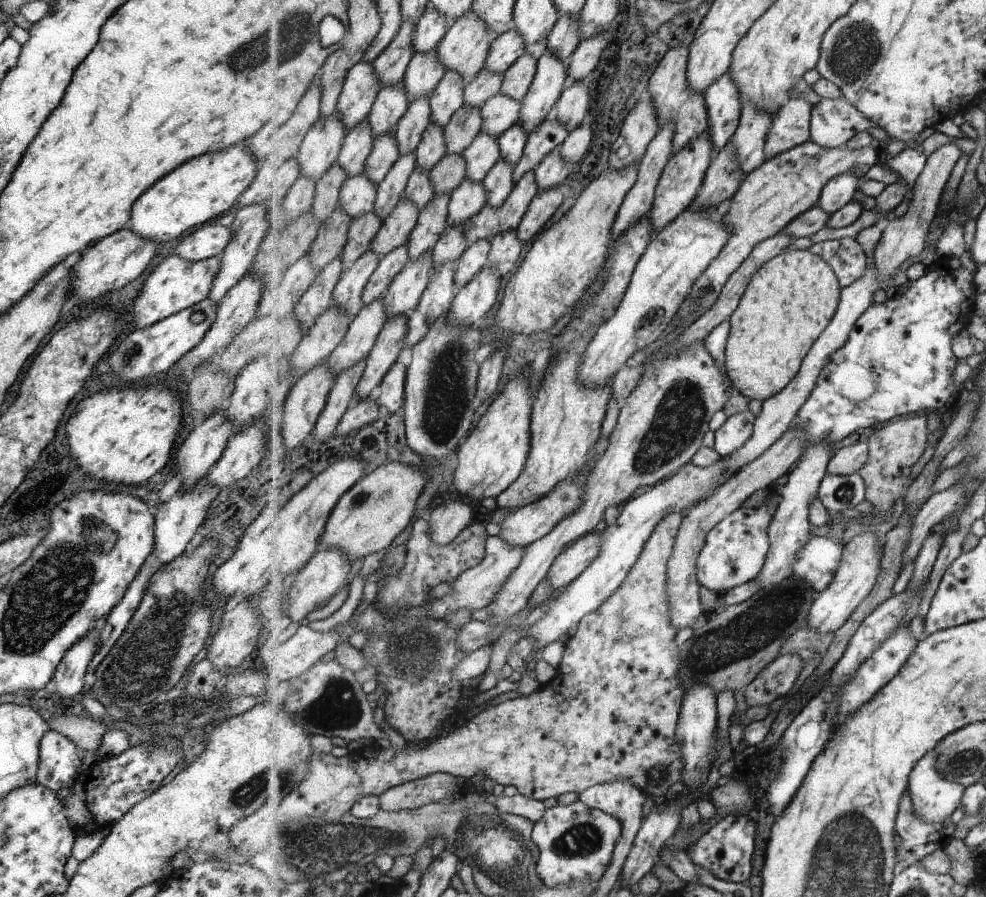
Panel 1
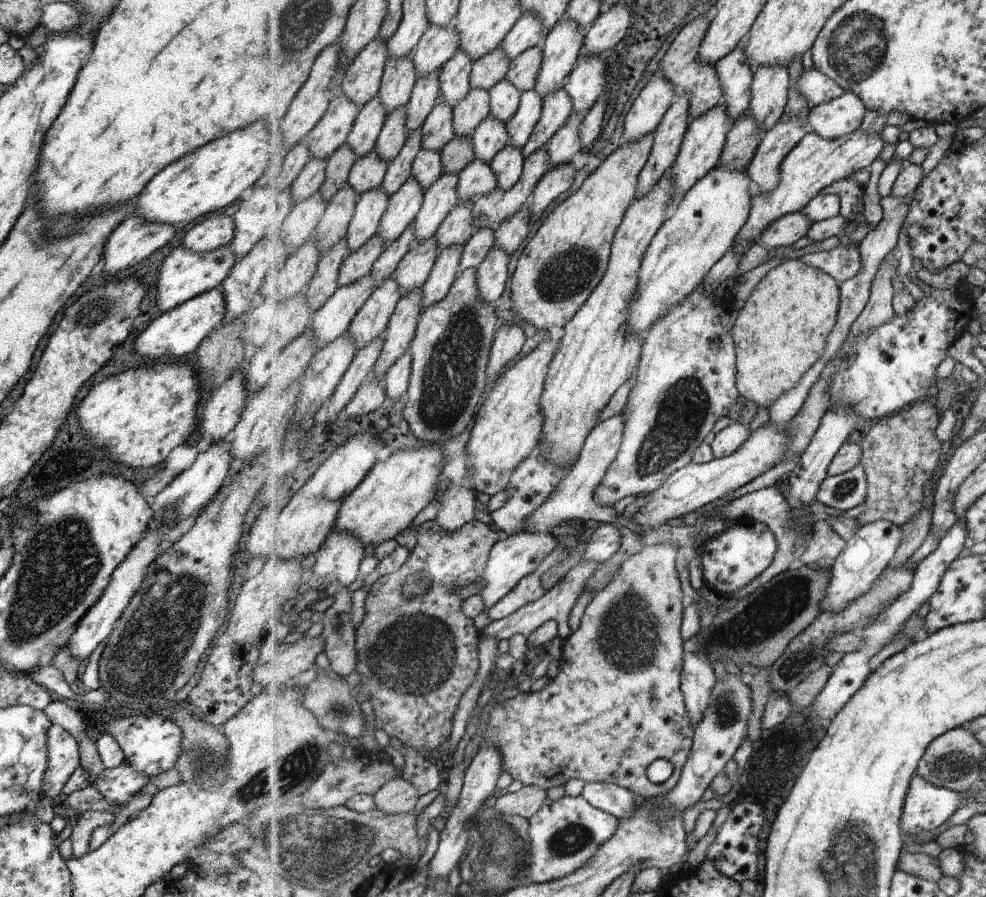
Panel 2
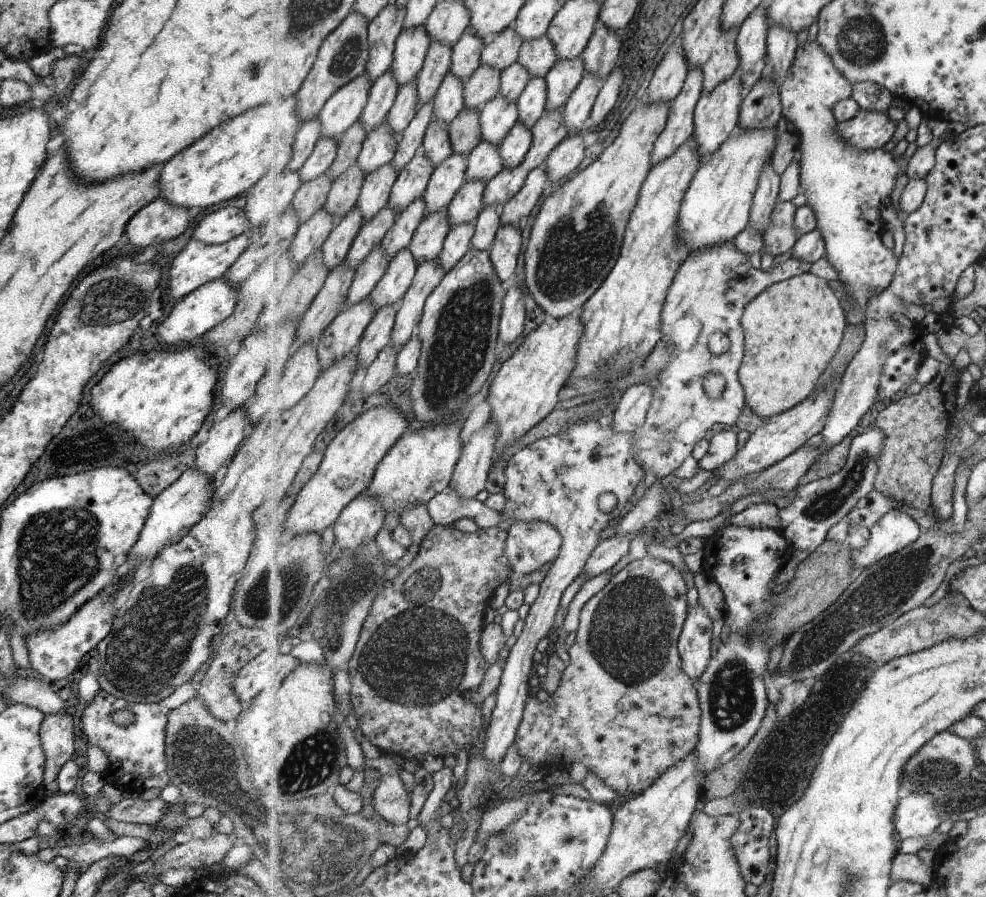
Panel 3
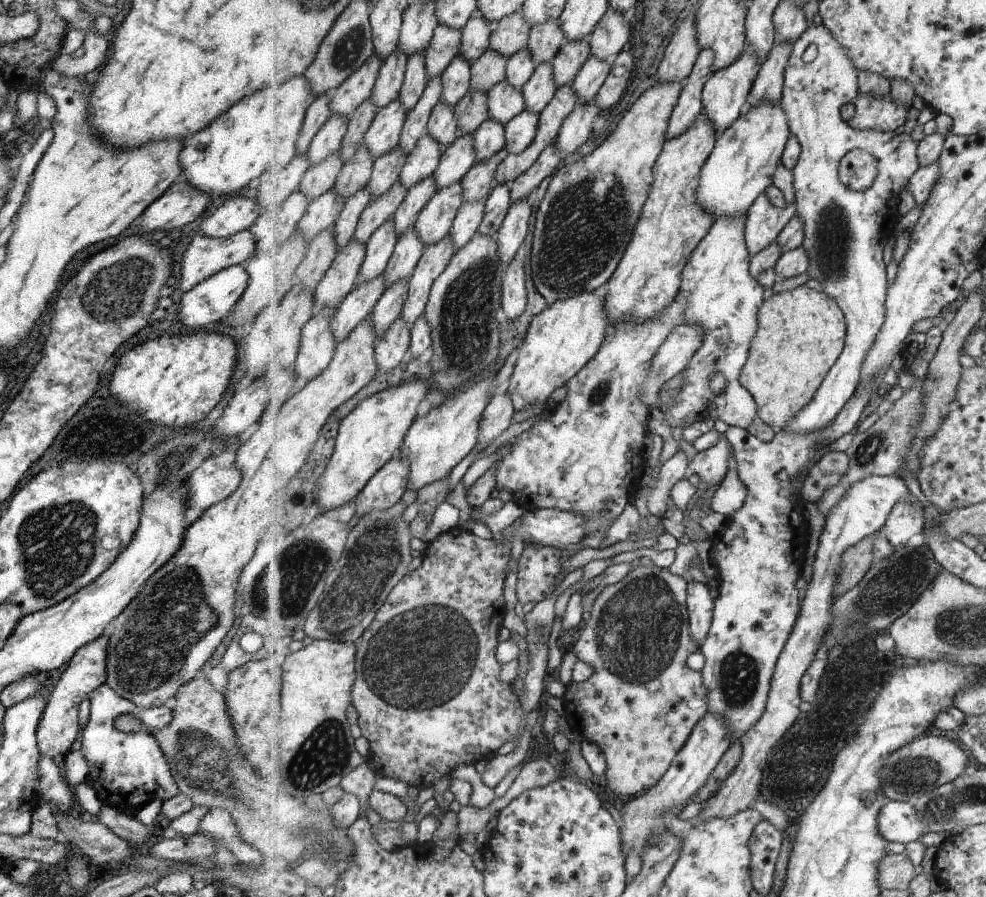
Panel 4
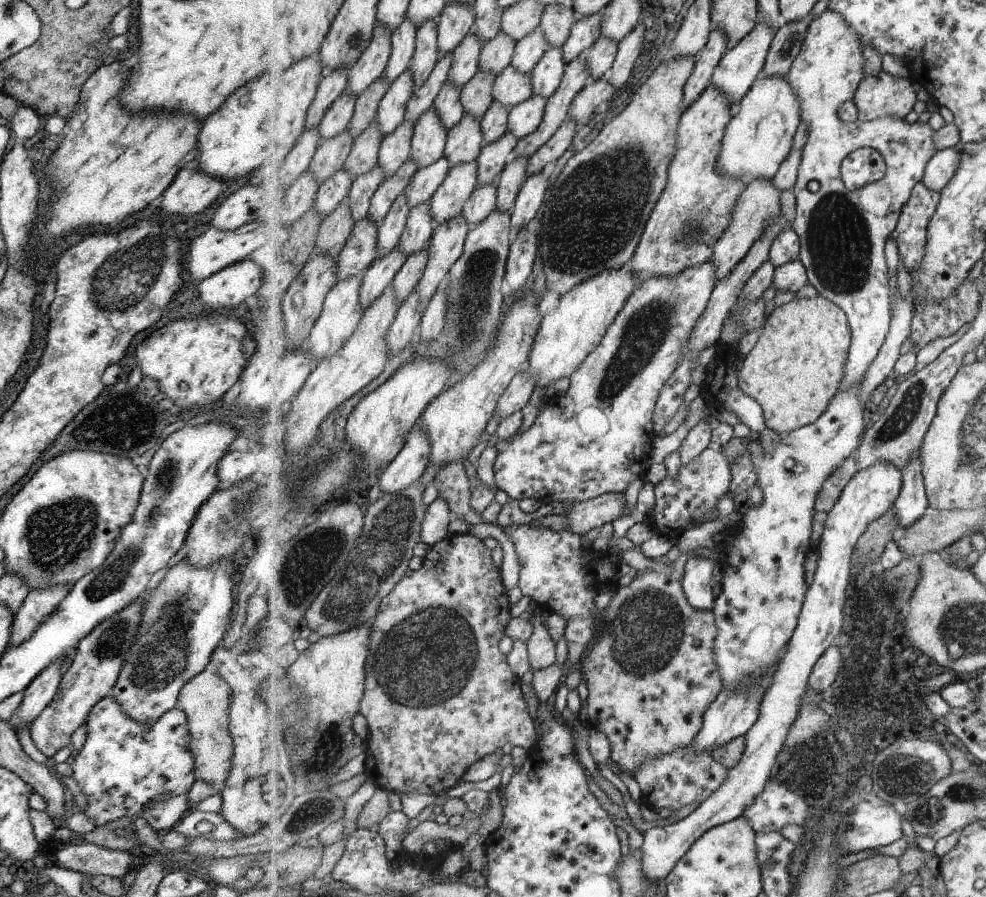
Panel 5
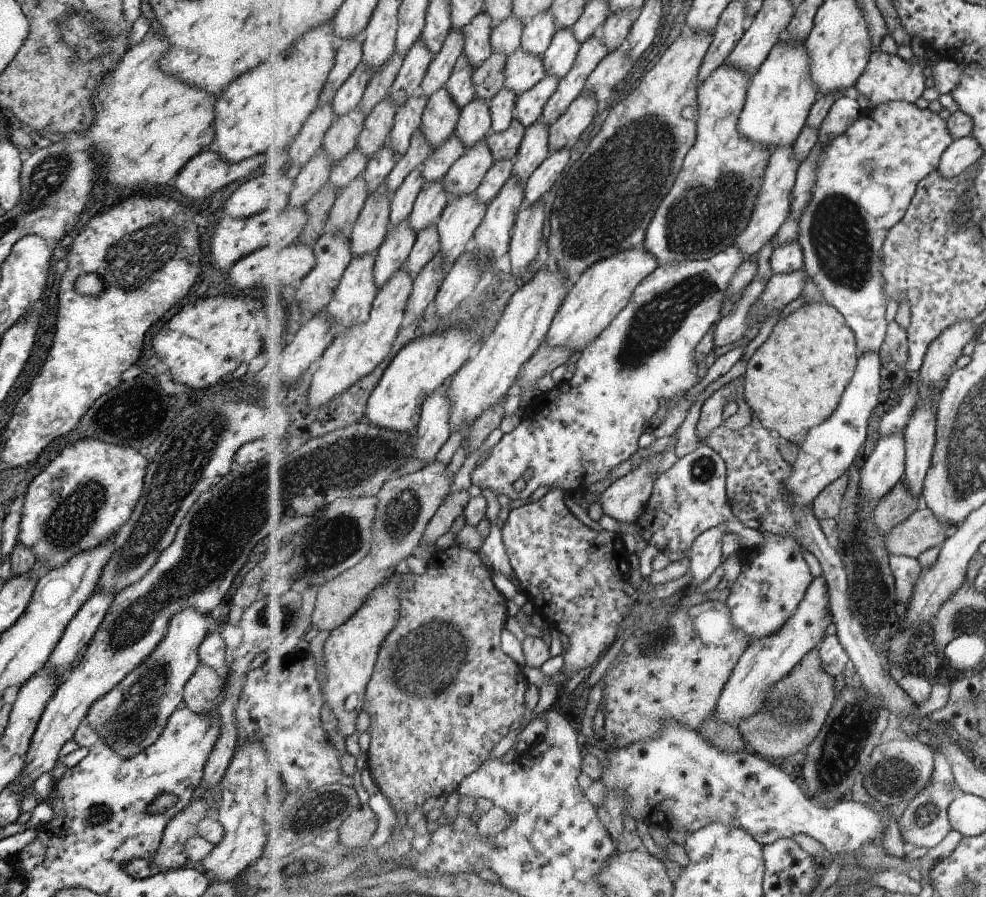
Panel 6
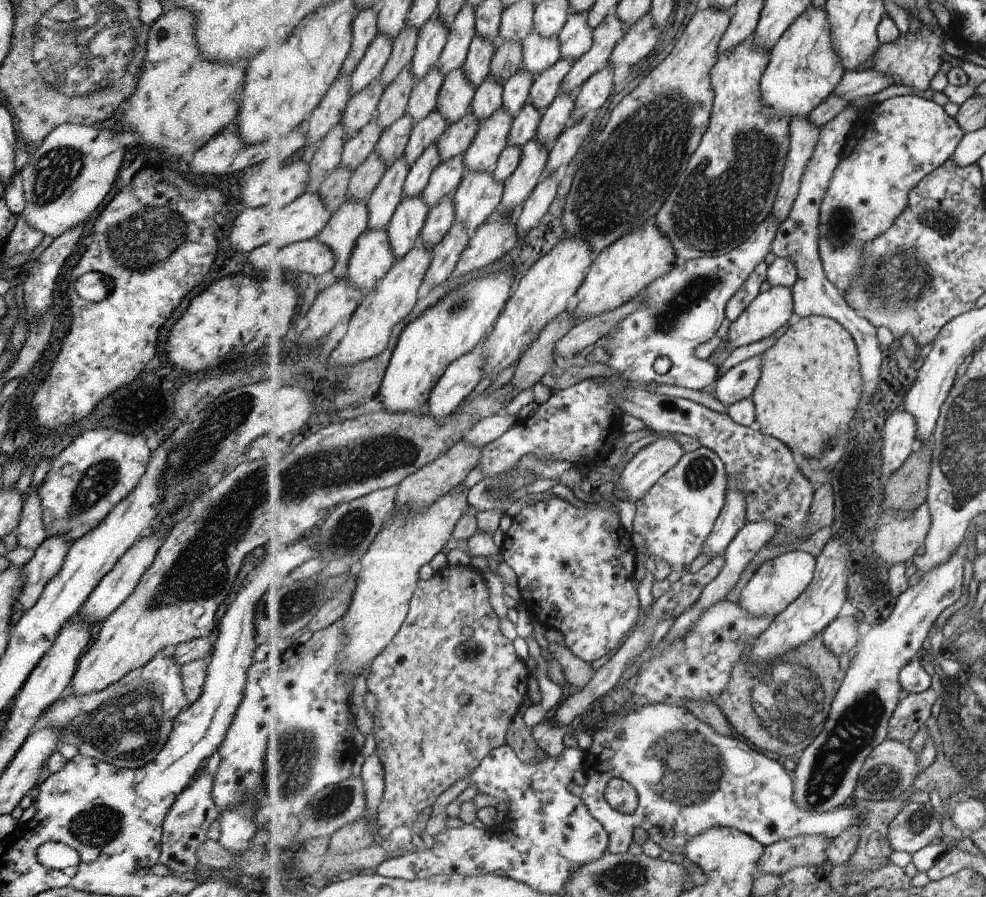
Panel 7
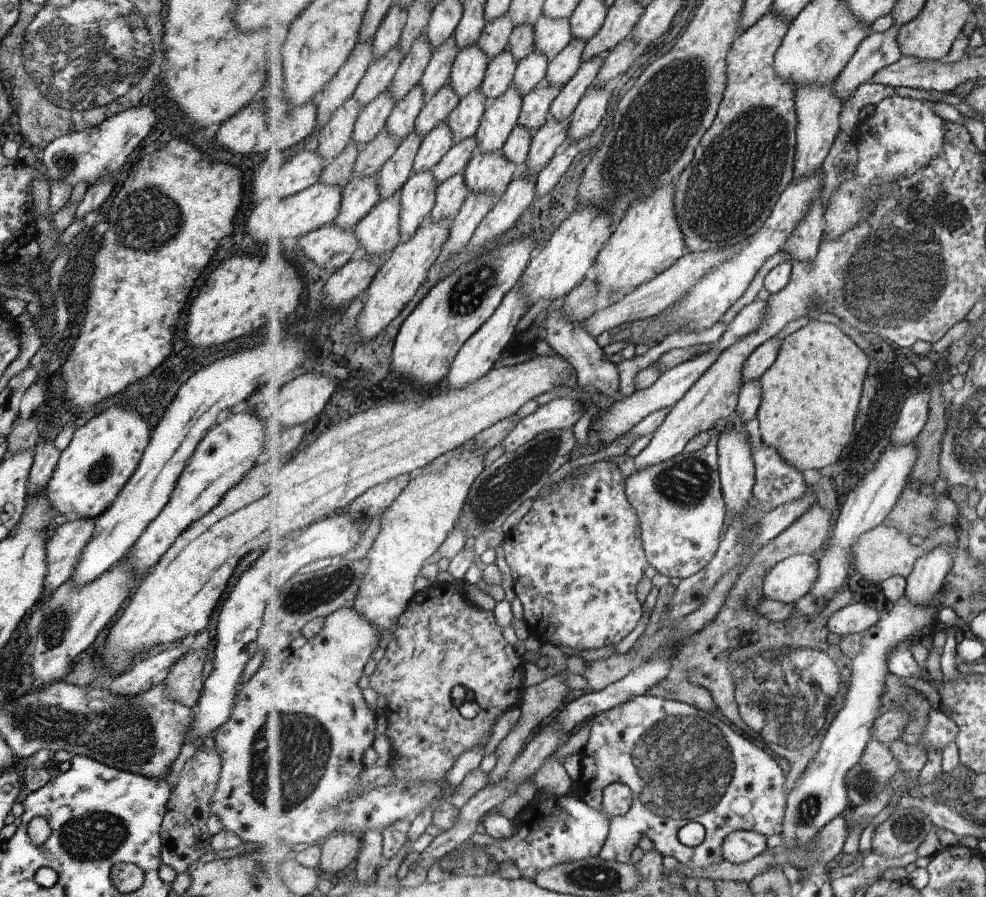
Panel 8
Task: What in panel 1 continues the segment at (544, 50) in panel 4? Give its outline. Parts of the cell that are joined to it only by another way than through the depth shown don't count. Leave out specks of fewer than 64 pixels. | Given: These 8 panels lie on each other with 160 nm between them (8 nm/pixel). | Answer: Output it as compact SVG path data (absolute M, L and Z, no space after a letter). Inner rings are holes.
M532 54L521 56L505 73L501 93L519 102L529 93L538 70L538 60Z

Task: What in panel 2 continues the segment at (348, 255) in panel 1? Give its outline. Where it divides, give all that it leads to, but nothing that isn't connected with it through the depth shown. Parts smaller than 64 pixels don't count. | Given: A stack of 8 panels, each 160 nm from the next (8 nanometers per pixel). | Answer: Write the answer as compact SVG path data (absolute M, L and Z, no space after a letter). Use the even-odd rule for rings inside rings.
M380 187L359 196L347 234L351 252L359 250L373 236L379 234L378 230L389 203L390 195Z

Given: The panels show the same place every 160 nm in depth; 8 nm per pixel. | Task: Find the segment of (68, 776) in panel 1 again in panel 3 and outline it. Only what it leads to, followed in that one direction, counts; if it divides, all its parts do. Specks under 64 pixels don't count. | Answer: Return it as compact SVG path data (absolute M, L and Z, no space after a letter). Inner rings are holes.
M71 713L44 715L39 727L39 740L44 752L43 784L47 794L57 794L56 774L60 766L71 758L73 746L73 719Z

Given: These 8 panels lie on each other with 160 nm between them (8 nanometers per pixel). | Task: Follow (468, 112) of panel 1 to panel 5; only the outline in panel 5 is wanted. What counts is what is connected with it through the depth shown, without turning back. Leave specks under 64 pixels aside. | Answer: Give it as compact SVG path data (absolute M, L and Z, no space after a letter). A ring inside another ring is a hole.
M503 31L487 41L480 54L480 70L499 76L511 64L516 44L514 38Z

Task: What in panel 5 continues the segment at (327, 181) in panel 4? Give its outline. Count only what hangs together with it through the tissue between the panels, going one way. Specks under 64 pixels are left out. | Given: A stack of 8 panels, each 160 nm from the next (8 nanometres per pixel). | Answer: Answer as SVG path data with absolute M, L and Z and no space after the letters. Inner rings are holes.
M347 128L340 135L321 142L309 168L319 182L325 182L345 166L355 141L356 138Z

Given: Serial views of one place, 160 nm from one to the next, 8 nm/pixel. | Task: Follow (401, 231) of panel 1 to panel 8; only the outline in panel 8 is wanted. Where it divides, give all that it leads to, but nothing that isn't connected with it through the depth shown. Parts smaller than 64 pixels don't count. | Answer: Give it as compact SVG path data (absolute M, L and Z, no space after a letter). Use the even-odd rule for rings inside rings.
M478 44L458 52L449 84L461 99L482 88L488 64L489 58Z

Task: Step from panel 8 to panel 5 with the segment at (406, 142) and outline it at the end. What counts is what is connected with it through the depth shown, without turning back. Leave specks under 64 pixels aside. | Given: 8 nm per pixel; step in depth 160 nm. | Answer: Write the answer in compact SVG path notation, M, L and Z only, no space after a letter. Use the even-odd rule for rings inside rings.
M369 214L364 219L356 221L347 244L337 258L339 281L363 276L378 259L379 225L369 218Z

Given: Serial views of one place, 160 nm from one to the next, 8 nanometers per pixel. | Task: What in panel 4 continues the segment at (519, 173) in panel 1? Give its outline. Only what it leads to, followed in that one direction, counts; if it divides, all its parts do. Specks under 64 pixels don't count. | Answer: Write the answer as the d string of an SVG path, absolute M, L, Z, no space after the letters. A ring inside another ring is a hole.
M589 38L568 41L552 60L554 75L559 87L571 84L581 70L582 64L592 54Z

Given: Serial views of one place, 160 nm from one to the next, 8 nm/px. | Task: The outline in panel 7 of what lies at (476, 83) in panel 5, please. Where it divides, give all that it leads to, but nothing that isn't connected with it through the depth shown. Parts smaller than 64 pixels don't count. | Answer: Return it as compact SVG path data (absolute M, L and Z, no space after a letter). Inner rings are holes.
M503 40L491 61L491 77L505 84L511 76L523 68L523 62L524 44L521 41Z

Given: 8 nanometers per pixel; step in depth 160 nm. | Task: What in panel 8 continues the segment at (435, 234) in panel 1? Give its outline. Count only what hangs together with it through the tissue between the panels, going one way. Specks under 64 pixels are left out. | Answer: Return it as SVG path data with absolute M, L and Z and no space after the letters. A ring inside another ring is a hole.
M509 48L489 60L481 90L489 102L502 97L514 82L518 62Z

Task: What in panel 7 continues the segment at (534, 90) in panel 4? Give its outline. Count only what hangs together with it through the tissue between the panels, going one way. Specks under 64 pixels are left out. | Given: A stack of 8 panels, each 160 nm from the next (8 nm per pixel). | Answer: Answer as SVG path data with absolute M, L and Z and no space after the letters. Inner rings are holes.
M574 12L559 35L562 58L581 58L594 43L594 28L590 25L589 12Z

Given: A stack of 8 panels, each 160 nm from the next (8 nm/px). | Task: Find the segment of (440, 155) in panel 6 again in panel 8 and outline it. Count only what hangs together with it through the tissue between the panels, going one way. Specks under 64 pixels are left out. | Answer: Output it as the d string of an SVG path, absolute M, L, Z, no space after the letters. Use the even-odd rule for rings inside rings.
M481 89L474 90L460 99L459 106L448 118L456 142L476 136L488 105L489 99Z

